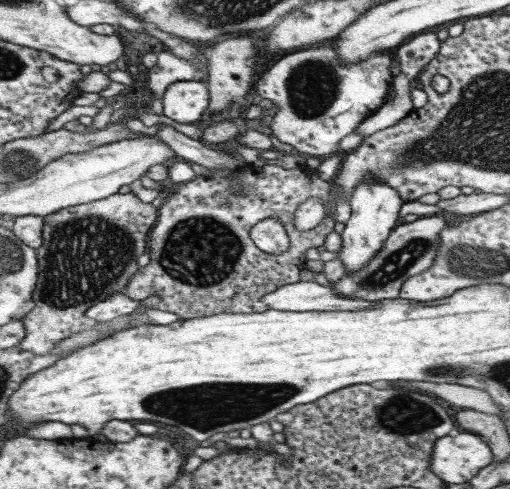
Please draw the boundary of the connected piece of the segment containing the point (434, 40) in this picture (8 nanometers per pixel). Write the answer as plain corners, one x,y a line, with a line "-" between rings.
423,31
415,37
396,48
394,58
401,63
401,71
409,76
409,79
418,77
424,67
437,57
441,47
441,41
437,33

